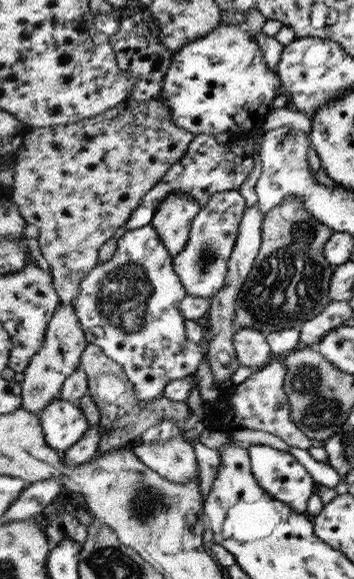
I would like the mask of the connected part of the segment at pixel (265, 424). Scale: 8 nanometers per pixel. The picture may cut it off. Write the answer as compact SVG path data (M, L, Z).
M274 357L273 361L263 369L255 369L254 374L249 376L243 384L230 387L230 401L228 410L236 420L236 427L263 430L275 436L279 436L290 446L295 448L309 449L311 438L305 434L291 421L289 401L283 389L287 367L282 357Z

